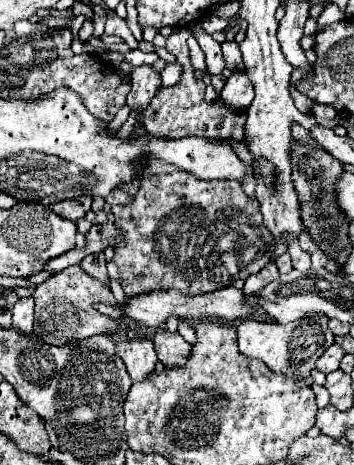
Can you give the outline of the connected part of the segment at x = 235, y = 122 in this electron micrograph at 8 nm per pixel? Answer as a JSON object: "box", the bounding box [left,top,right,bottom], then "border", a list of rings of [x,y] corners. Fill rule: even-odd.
{"box":[141,27,247,147],"border":[[[185,27],[175,29],[167,37],[165,49],[169,53],[173,53],[177,57],[177,61],[183,65],[183,75],[173,87],[159,87],[159,91],[155,93],[155,97],[151,99],[147,109],[141,113],[143,129],[151,131],[153,135],[171,137],[171,139],[177,139],[177,137],[183,137],[183,135],[197,135],[197,137],[221,139],[221,141],[233,139],[233,141],[239,141],[247,147],[247,139],[245,139],[247,113],[245,111],[235,111],[235,109],[227,107],[225,103],[221,103],[219,99],[215,99],[215,101],[205,99],[205,85],[203,85],[201,79],[195,79],[193,65],[189,63],[187,37],[189,37],[189,31]]]}

